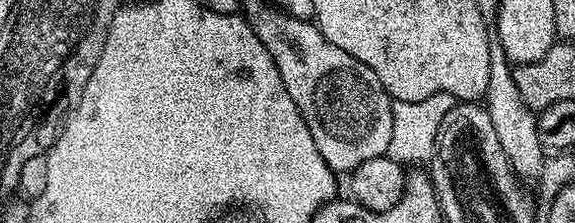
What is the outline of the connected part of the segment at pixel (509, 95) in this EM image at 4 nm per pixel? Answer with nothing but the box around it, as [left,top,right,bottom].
[484,40,544,180]

